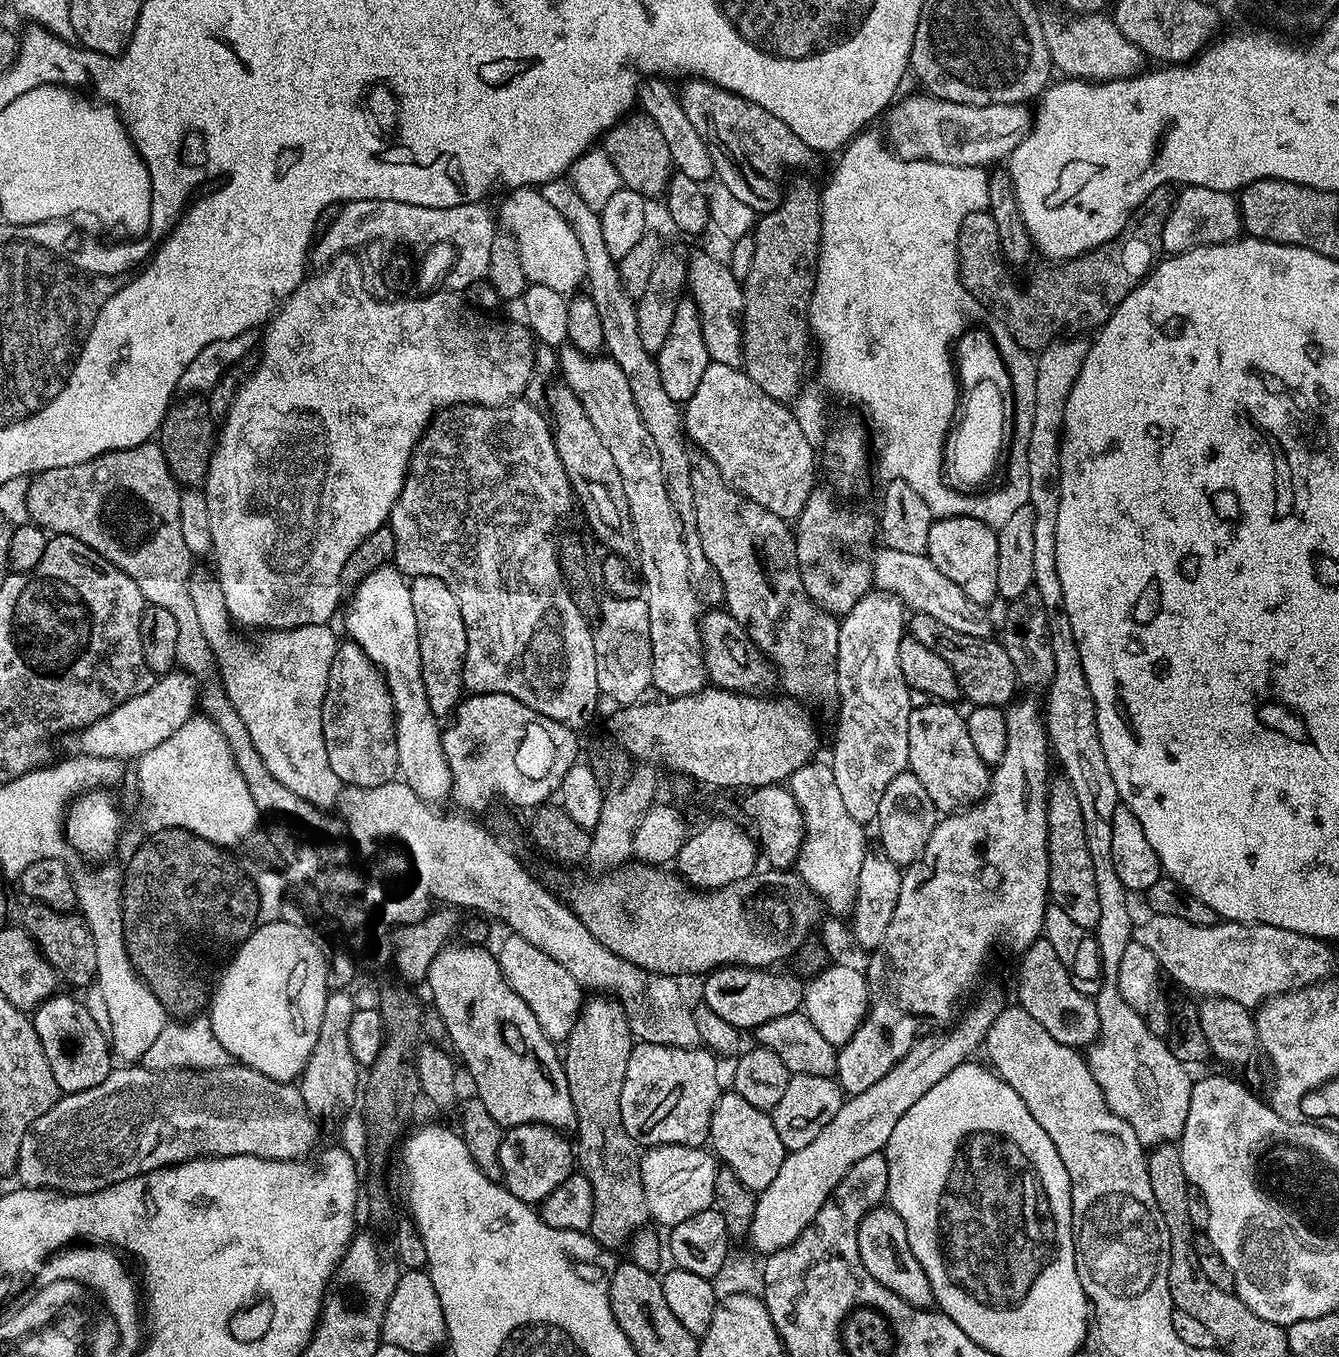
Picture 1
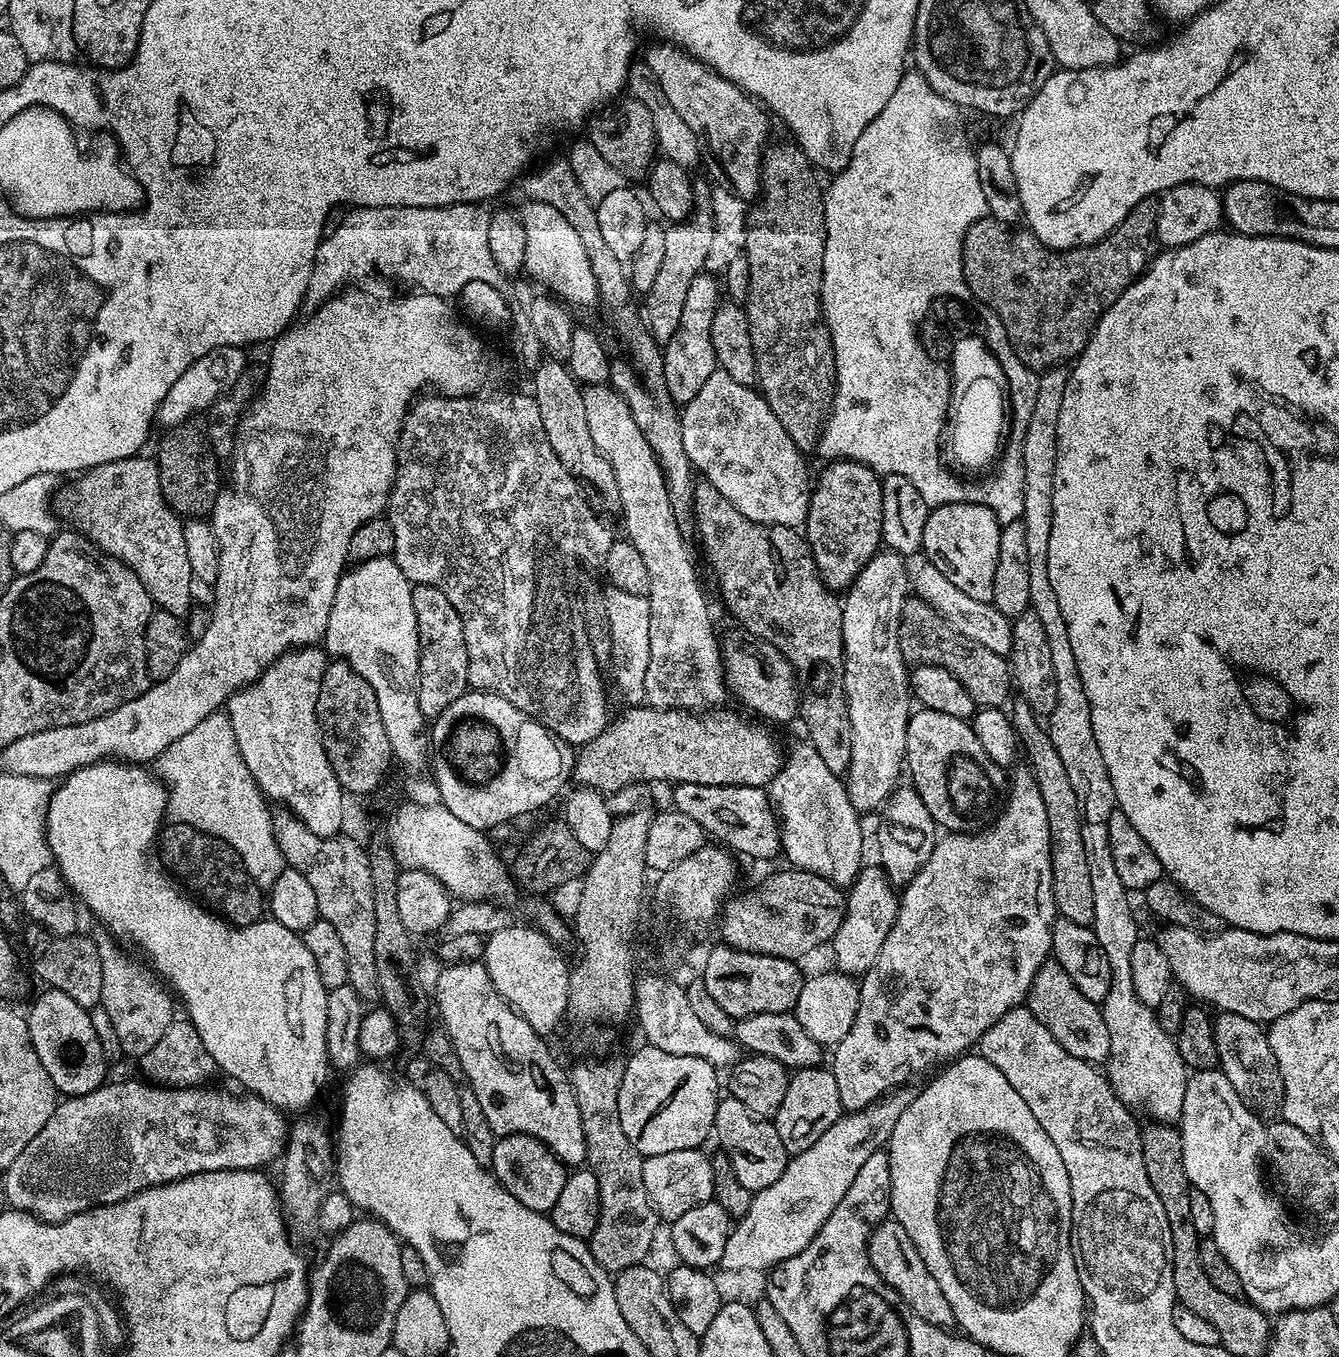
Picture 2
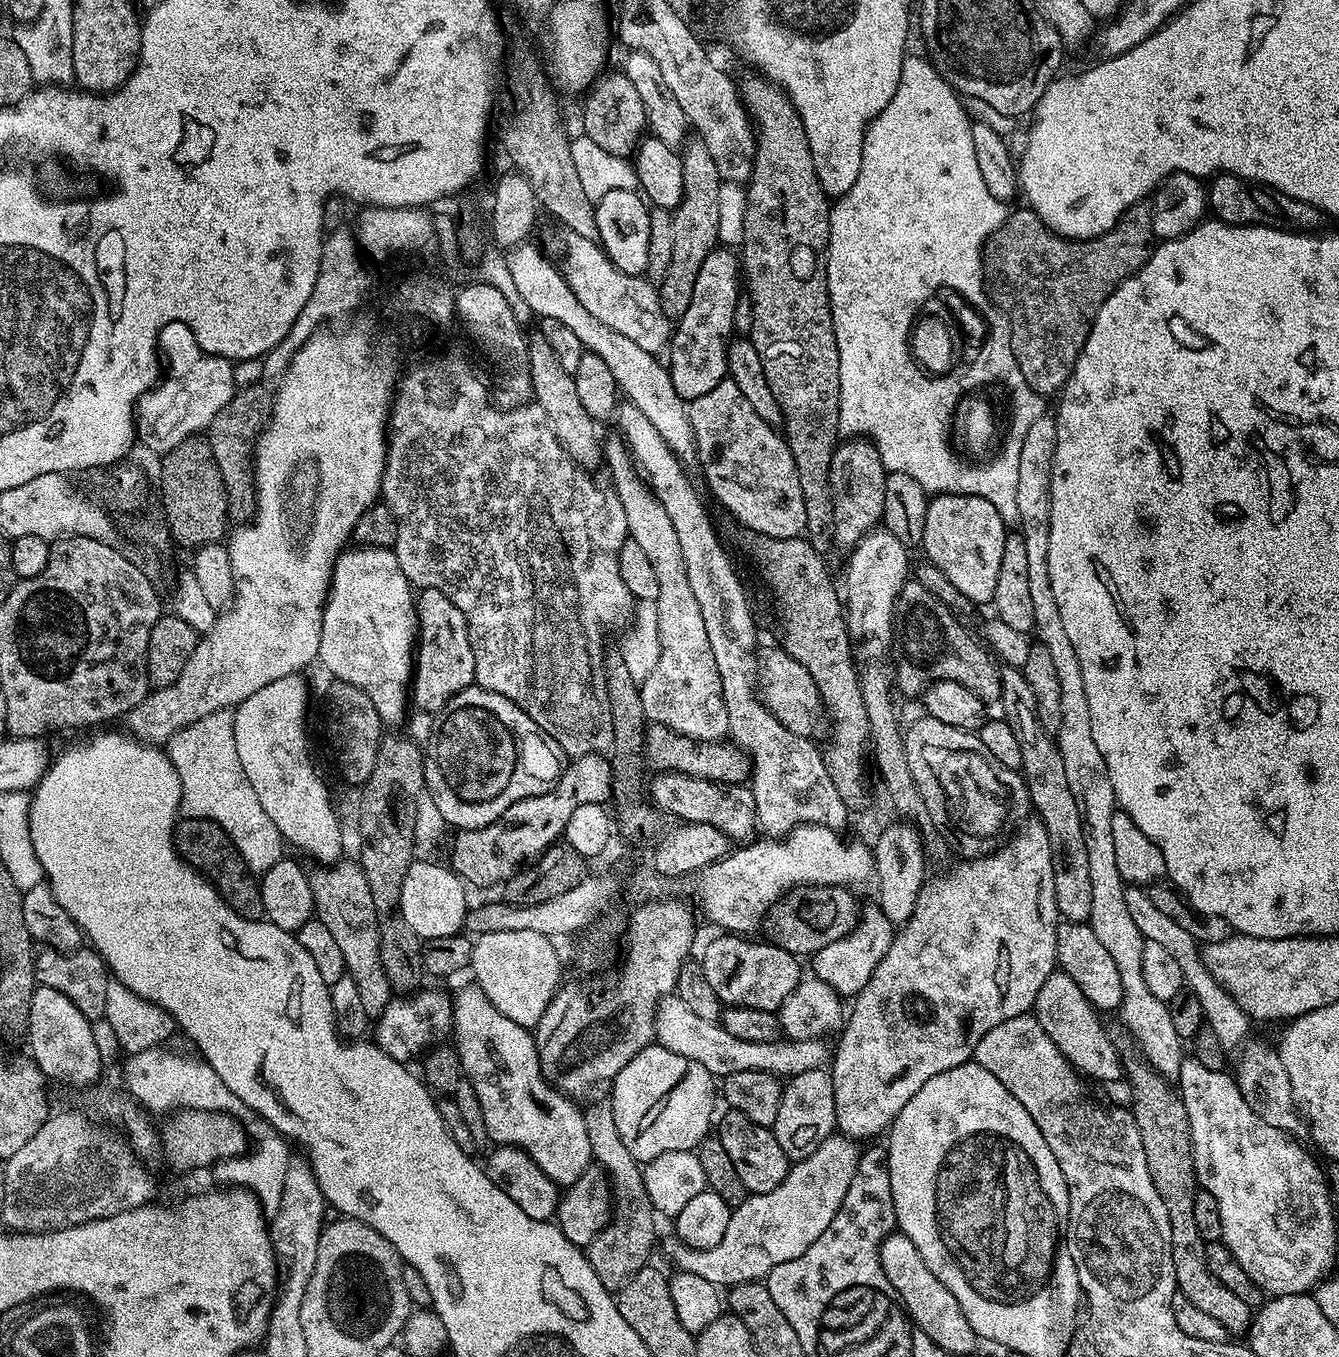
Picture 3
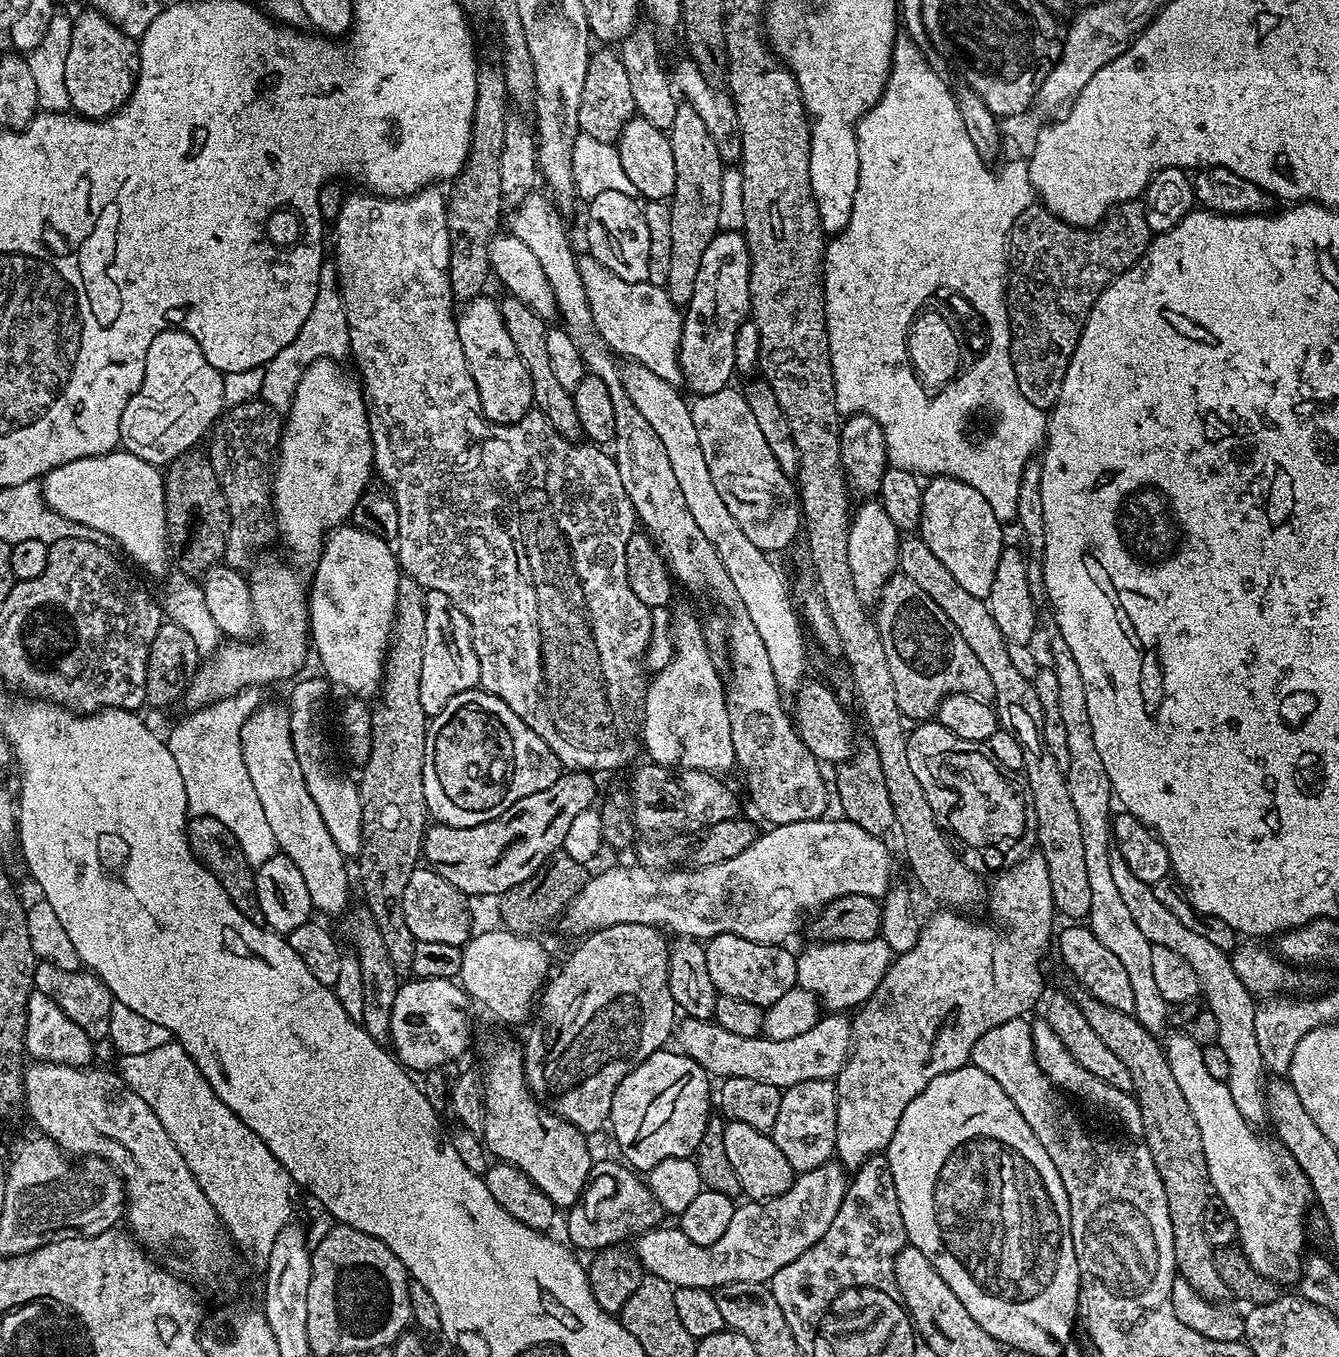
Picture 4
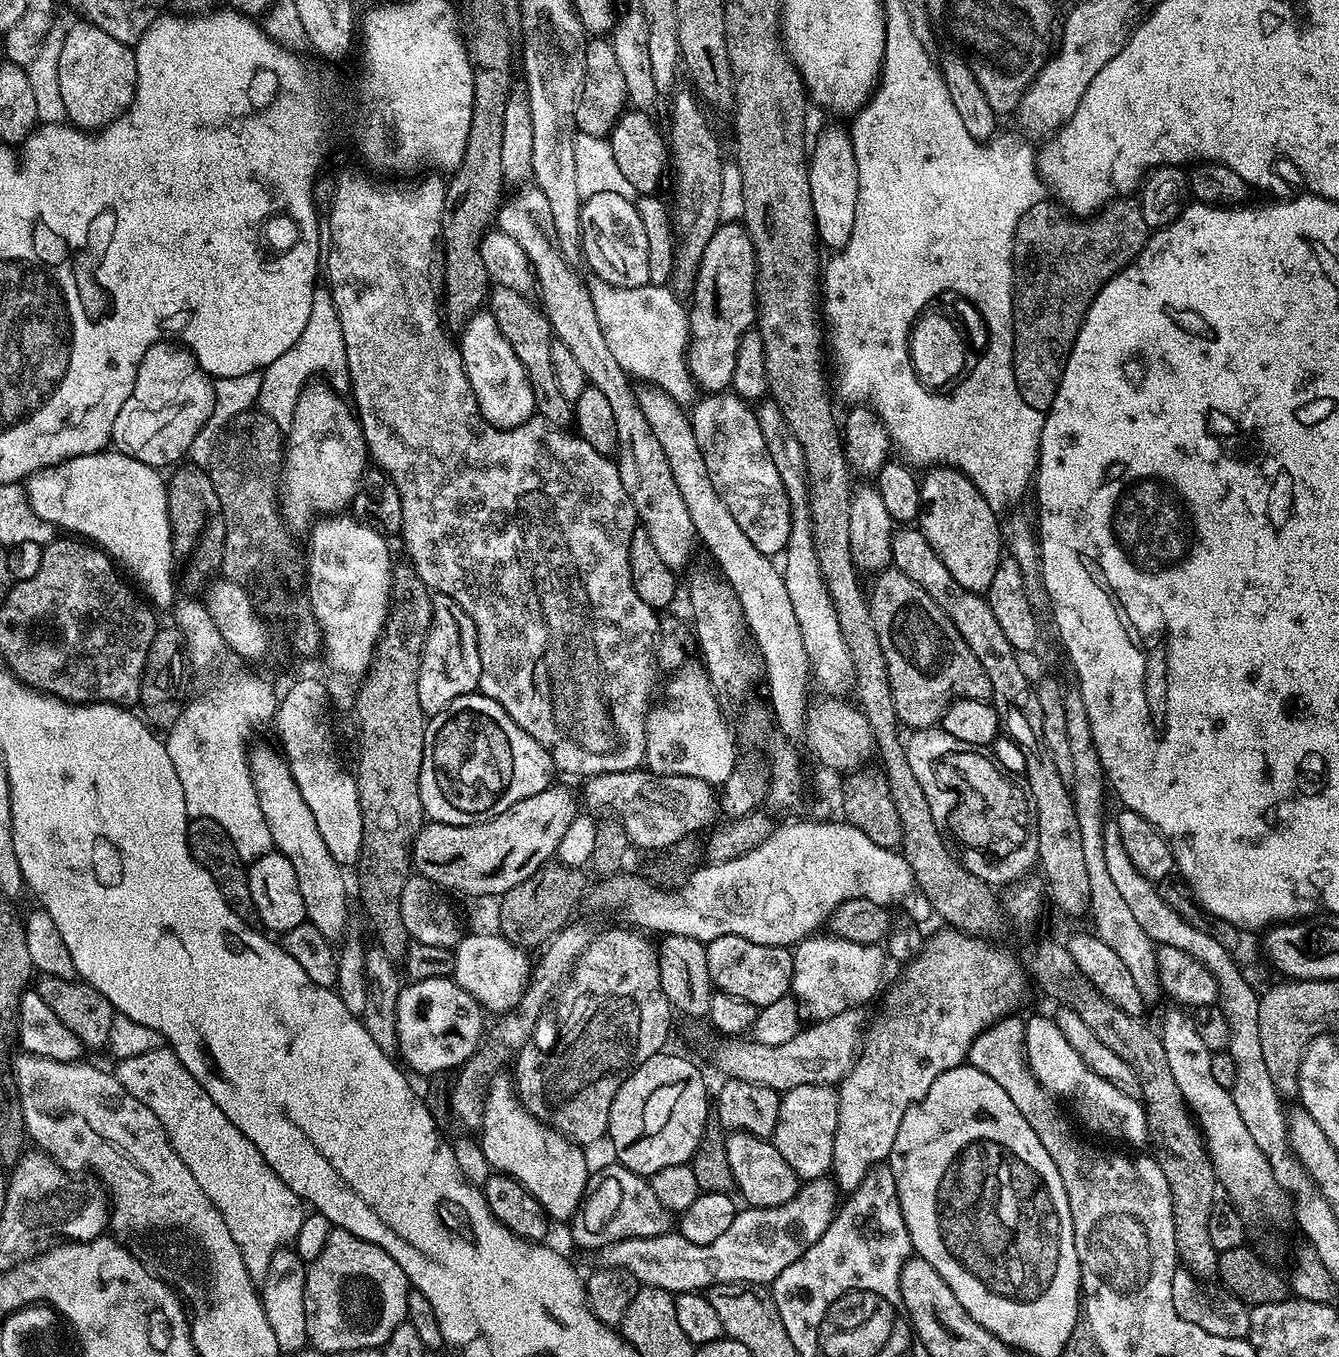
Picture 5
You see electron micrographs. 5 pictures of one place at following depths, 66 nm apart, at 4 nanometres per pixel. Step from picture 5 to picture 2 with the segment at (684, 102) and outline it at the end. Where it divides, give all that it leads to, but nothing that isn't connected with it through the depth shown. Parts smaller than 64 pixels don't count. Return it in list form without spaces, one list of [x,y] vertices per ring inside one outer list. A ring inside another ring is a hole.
[[[693,179],[692,189],[696,207],[692,215],[686,220],[669,223],[665,227],[666,251],[662,257],[662,266],[654,278],[654,286],[650,286],[650,290],[643,297],[642,312],[646,317],[646,328],[652,333],[652,339],[661,346],[668,344],[674,330],[678,330],[678,321],[682,319],[682,309],[690,282],[694,282],[694,278],[705,271],[704,263],[712,252],[712,244],[717,243],[711,213],[713,185],[707,179],[704,180]]]

